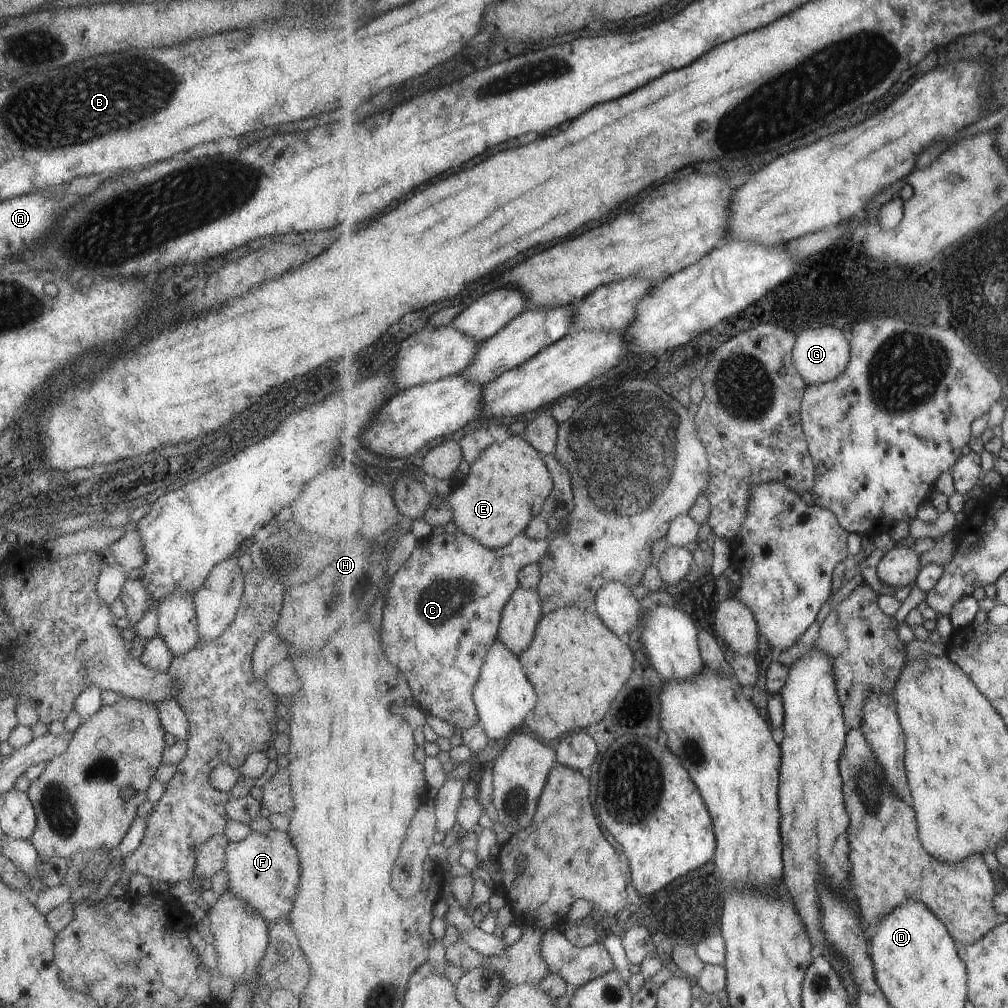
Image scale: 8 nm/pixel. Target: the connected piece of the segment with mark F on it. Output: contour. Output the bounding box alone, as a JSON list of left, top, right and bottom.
[223,828,299,924]

